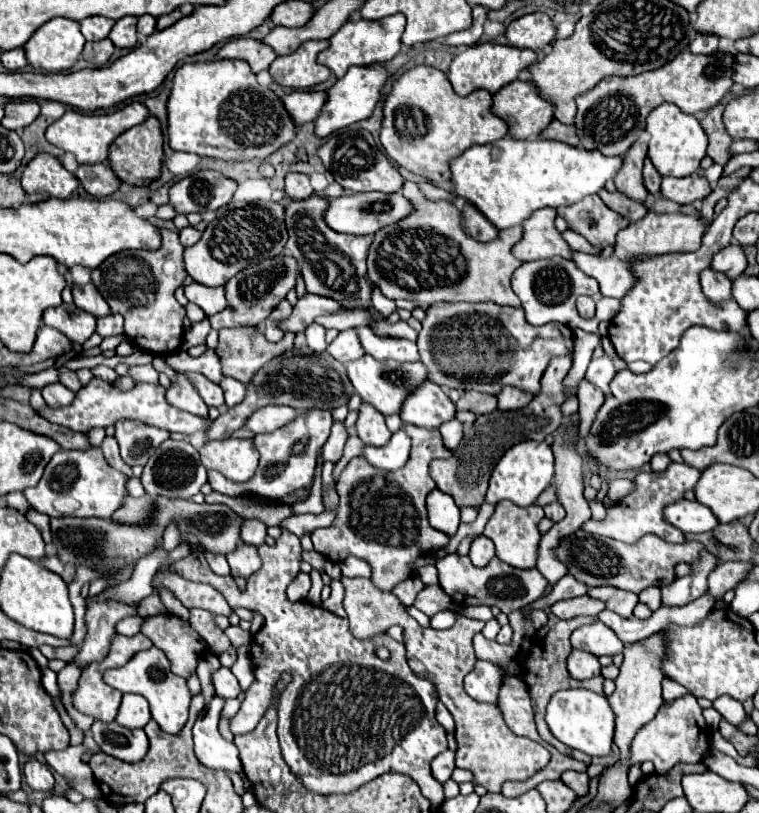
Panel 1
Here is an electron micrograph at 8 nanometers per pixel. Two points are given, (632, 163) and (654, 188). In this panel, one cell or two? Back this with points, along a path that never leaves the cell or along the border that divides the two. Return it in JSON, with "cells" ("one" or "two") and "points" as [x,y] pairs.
{"cells":"two","points":[[647,157],[643,163],[642,178],[644,186],[646,187],[646,190],[649,192],[649,195]]}

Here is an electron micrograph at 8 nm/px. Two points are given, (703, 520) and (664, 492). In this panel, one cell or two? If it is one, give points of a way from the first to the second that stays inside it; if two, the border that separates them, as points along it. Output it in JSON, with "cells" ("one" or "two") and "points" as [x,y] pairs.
{"cells":"two","points":[[684,499],[669,503],[664,508],[663,517],[668,524],[675,526],[685,535]]}

